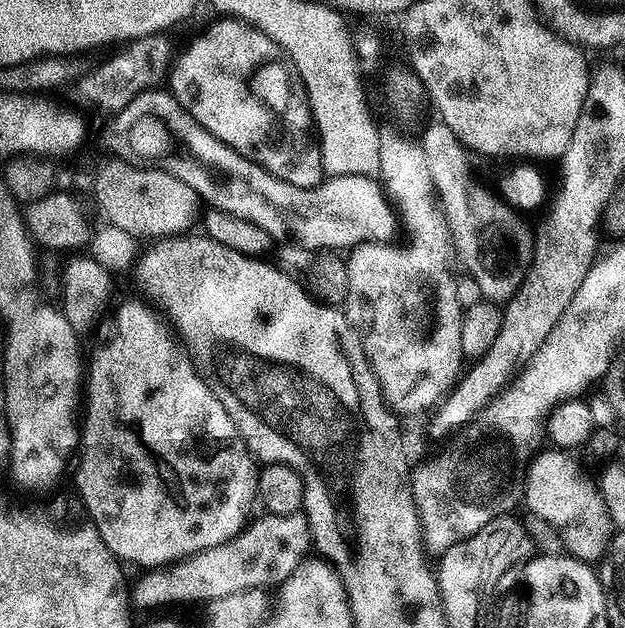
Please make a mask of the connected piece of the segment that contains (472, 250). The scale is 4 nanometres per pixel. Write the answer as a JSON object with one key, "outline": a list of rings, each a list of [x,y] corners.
{"outline":[[[442,122],[434,123],[424,130],[421,143],[431,175],[431,185],[447,221],[447,233],[451,235],[454,255],[457,260],[459,256],[464,270],[479,287],[483,295],[480,297],[484,301],[506,302],[525,278],[527,265],[531,263],[532,245],[523,237],[508,205],[501,202],[494,191],[491,193],[489,189],[482,188],[463,173],[467,168],[468,149],[451,135],[451,131]]]}

